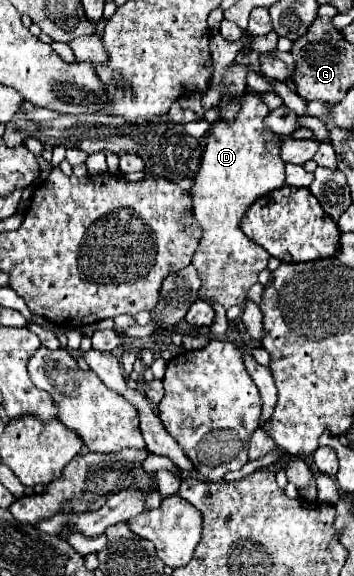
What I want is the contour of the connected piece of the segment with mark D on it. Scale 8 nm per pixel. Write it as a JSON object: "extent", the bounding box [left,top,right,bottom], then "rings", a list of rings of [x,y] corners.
{"extent":[191,90,285,308],"rings":[[[249,90],[243,96],[241,110],[233,122],[213,124],[207,136],[201,172],[191,188],[195,220],[203,226],[201,242],[193,254],[193,266],[203,282],[199,298],[213,298],[225,308],[243,306],[247,302],[245,292],[257,282],[257,274],[267,268],[269,260],[269,252],[259,244],[253,244],[239,226],[249,204],[285,184],[285,162],[279,156],[281,142],[279,136],[263,124],[267,114],[269,108],[263,102],[263,96]]]}

